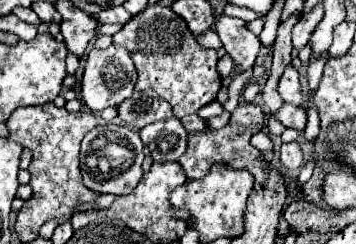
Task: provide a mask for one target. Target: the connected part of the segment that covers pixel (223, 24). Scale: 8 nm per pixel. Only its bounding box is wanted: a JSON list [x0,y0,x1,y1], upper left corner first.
[215,17,261,87]

